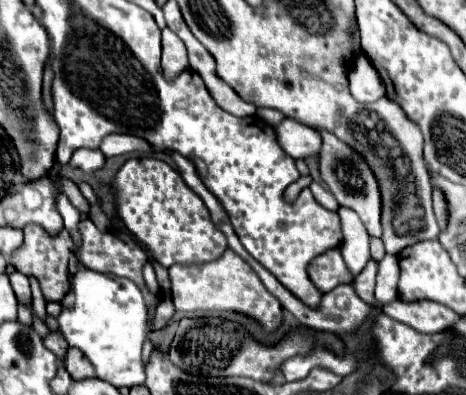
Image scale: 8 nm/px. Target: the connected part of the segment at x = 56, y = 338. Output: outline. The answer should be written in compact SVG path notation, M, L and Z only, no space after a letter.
M50 332L48 336L44 336L44 344L48 350L52 350L58 358L64 358L64 352L68 350L68 344L64 340L64 336L60 336L60 332Z

